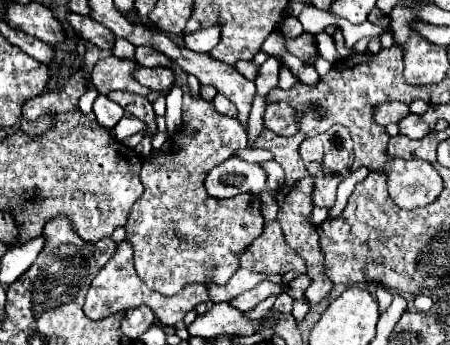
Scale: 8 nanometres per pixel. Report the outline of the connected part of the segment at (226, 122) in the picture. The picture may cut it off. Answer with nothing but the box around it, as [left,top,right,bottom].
[125,84,265,296]

